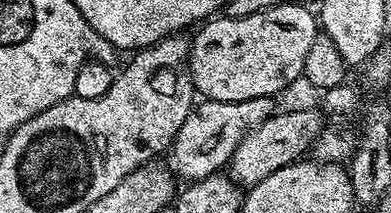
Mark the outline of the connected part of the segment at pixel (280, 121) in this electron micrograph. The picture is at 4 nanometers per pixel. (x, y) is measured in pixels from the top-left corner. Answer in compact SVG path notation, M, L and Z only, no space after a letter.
M287 110L284 114L276 112L265 119L256 130L248 132L241 144L237 144L231 157L230 177L234 178L240 187L250 188L265 180L265 176L285 168L290 162L300 161L304 157L303 152L314 147L320 132L325 129L324 115L316 110Z

